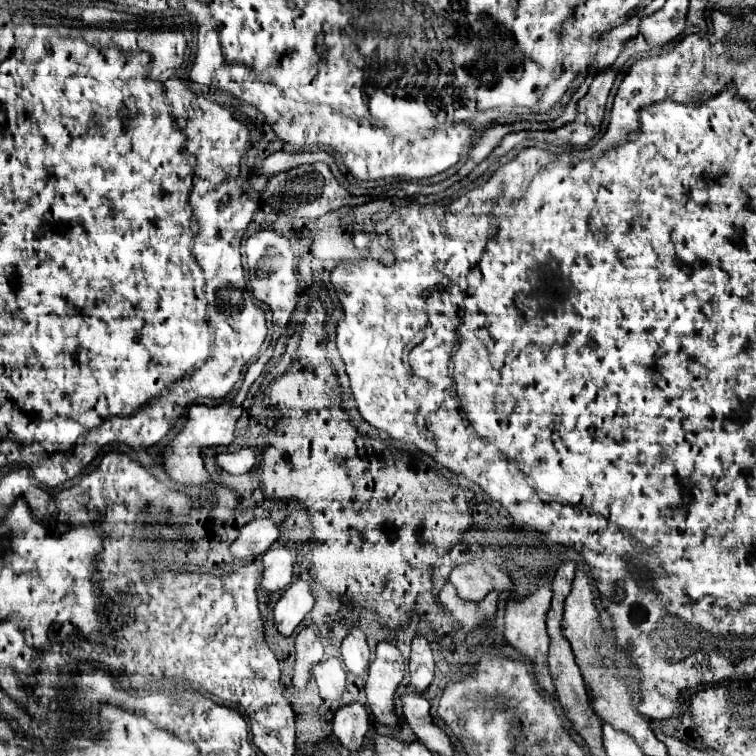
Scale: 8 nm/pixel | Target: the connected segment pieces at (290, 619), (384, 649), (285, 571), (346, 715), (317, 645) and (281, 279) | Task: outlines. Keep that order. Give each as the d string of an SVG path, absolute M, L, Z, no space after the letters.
M305 580L293 582L277 600L273 608L275 626L283 636L291 636L293 630L301 624L305 614L313 608L313 594Z
M379 642L375 660L367 672L367 704L377 722L395 726L397 716L393 714L393 694L405 676L405 660L393 642Z
M273 544L263 556L261 562L265 566L261 586L269 592L285 590L293 582L293 564L295 564L295 550L287 544Z
M351 702L339 708L333 716L333 734L351 752L361 748L367 730L369 730L369 714L365 706L359 702Z
M313 626L301 628L301 632L295 638L295 674L293 674L293 684L297 688L303 688L311 676L311 668L323 660L323 644L315 632Z
M259 228L255 234L251 234L245 242L245 254L247 254L247 266L249 266L249 282L251 282L251 290L253 296L261 302L265 302L271 312L271 317L267 324L268 332L265 340L269 338L271 341L273 334L273 342L281 336L281 332L285 330L289 316L293 314L295 306L297 306L297 292L299 292L299 280L295 274L295 266L297 266L297 258L291 250L291 238L287 234L279 234L273 228Z

